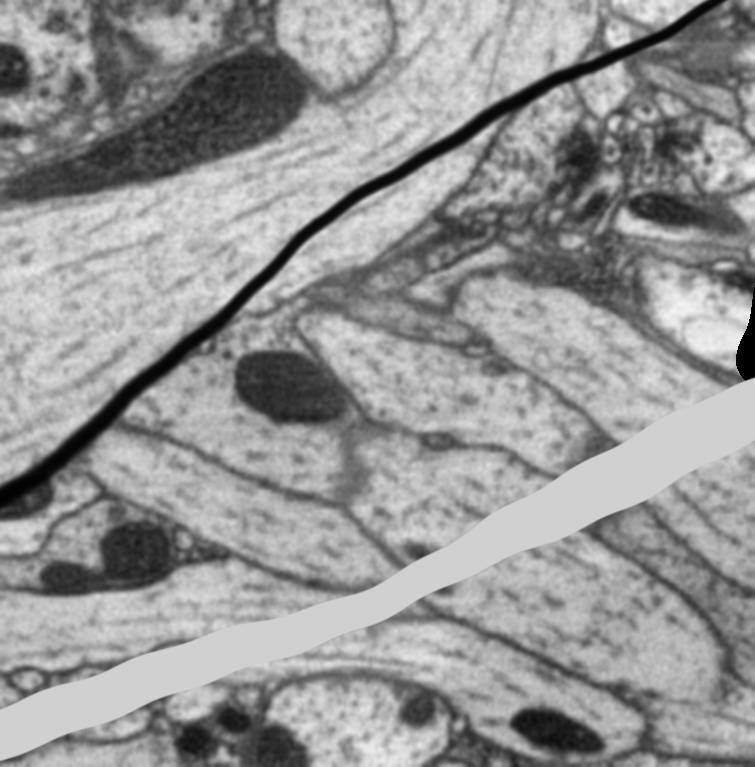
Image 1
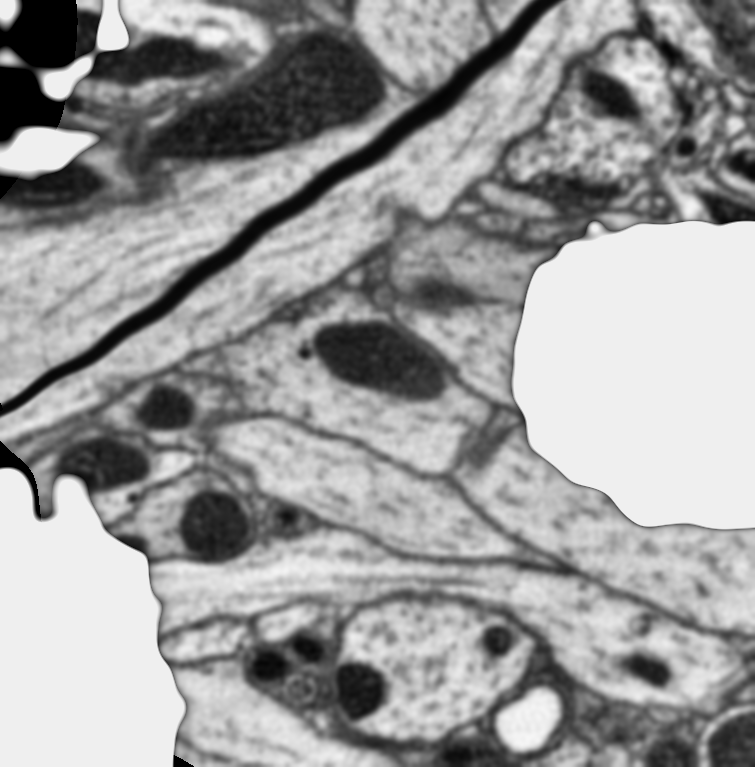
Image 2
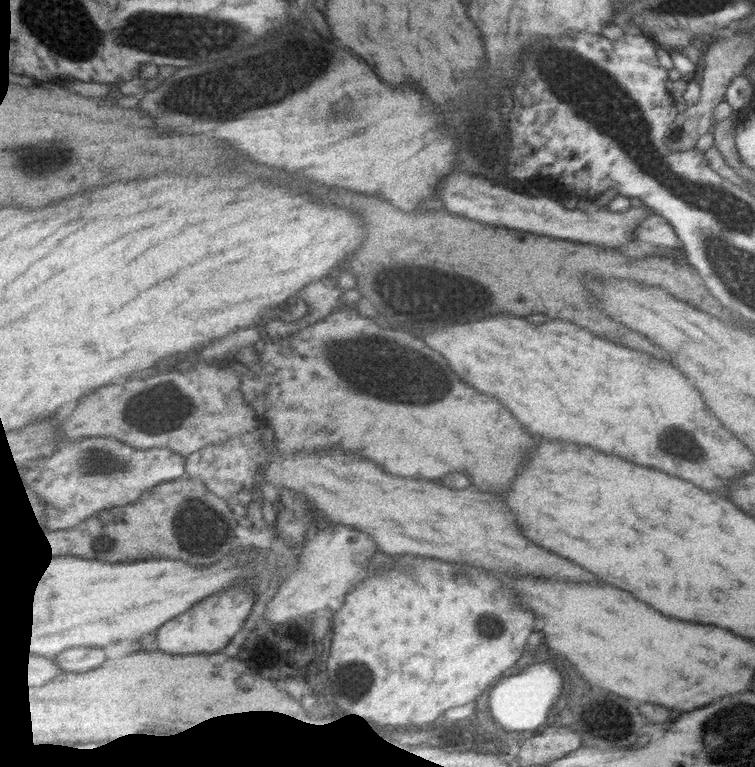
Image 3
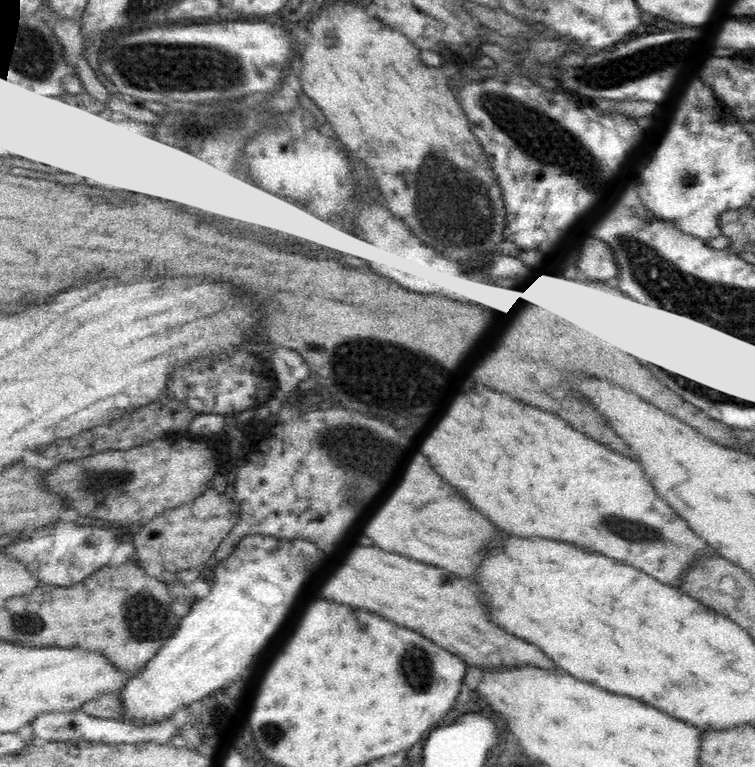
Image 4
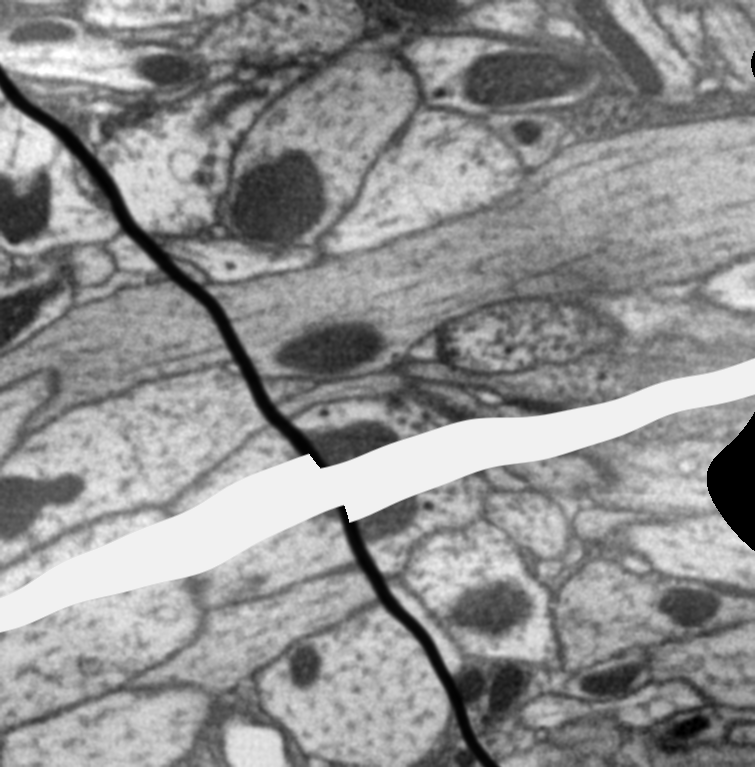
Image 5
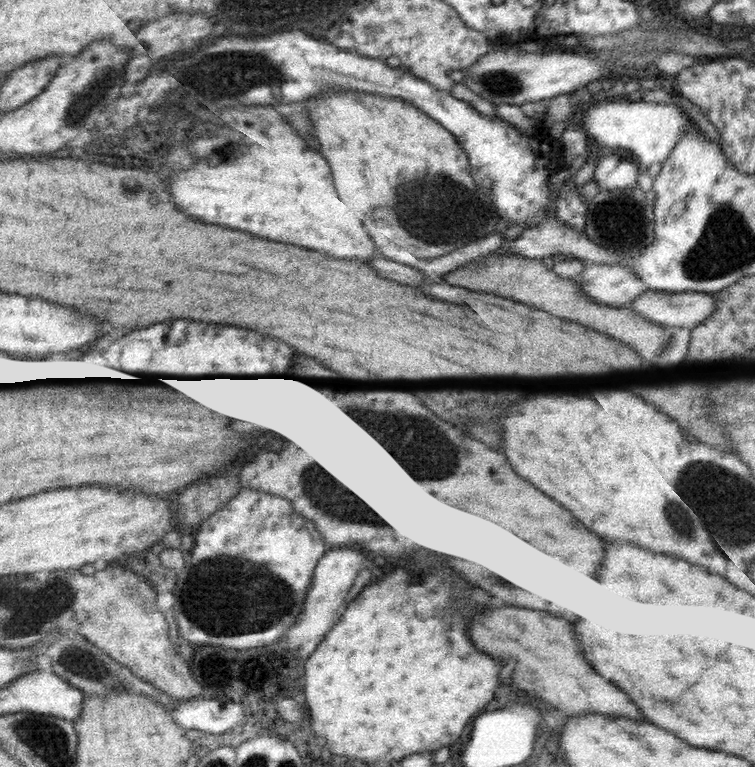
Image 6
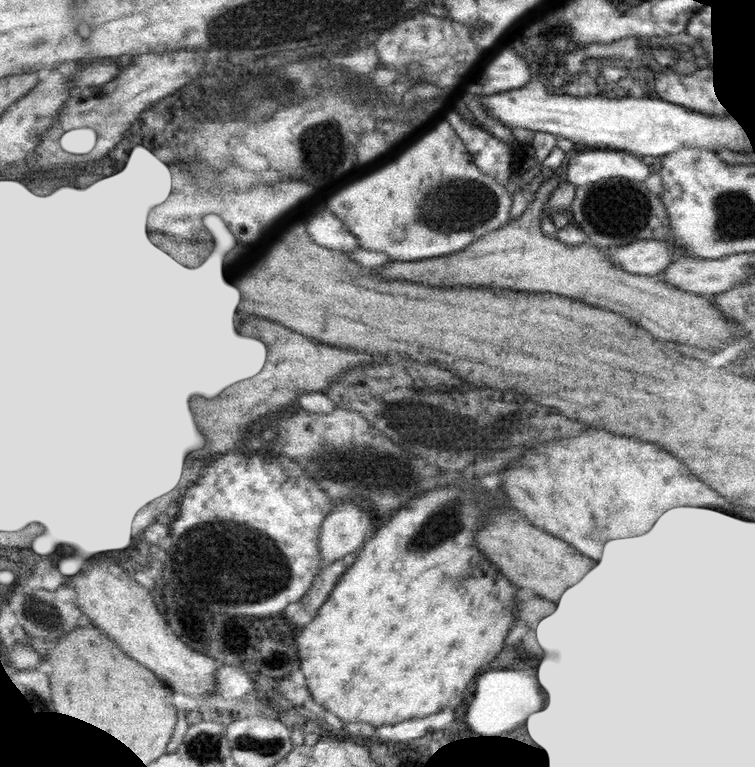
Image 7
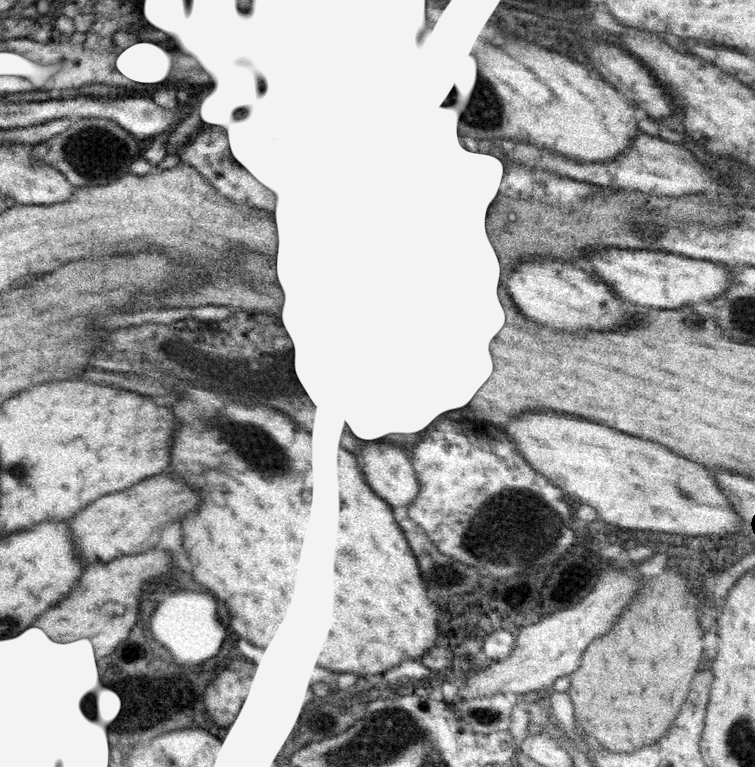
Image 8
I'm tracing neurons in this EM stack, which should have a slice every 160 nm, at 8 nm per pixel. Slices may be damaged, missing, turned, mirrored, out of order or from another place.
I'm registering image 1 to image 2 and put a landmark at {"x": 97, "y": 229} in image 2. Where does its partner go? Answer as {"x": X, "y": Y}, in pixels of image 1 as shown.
{"x": 10, "y": 247}

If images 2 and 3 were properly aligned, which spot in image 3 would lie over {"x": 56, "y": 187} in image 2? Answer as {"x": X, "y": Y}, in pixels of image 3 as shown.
{"x": 25, "y": 162}

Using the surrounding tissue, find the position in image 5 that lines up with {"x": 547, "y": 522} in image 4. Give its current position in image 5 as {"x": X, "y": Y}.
{"x": 158, "y": 474}

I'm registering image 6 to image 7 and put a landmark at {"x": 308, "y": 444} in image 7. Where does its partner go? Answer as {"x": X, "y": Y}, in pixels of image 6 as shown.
{"x": 317, "y": 472}

